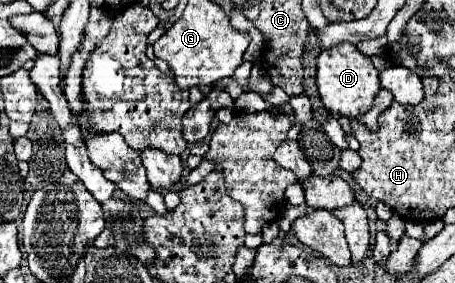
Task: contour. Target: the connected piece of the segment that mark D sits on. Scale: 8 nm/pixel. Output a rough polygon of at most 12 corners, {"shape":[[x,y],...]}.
{"shape":[[353,44],[317,56],[317,90],[335,116],[357,118],[381,90]]}

